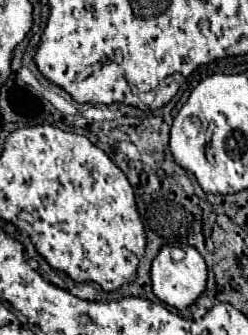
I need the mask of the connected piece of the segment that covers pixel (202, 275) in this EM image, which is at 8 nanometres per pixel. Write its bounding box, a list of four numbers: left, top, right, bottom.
[151,245,207,309]

